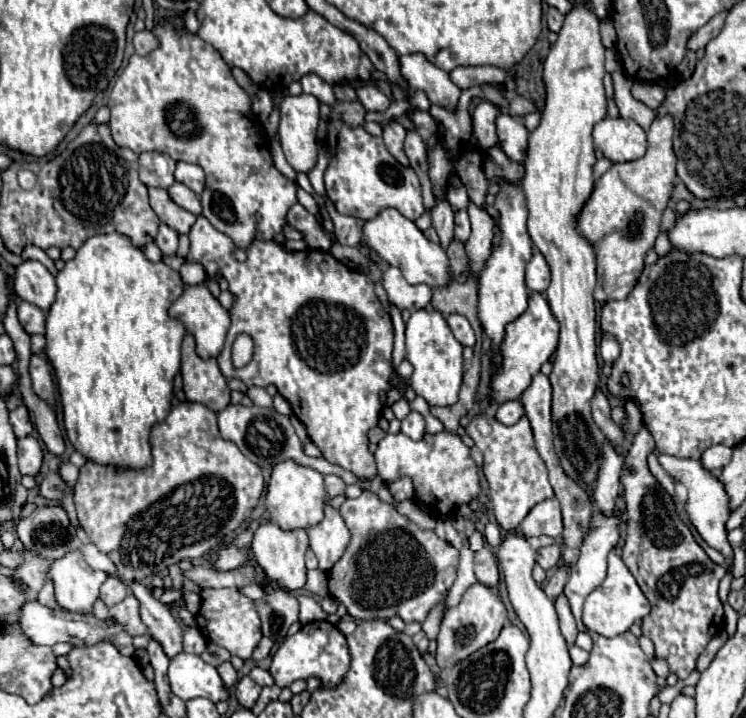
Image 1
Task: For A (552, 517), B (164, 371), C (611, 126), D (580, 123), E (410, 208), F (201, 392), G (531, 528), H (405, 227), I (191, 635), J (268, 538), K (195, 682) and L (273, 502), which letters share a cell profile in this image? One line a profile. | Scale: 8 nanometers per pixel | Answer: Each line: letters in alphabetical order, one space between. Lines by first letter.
A G
B
C
D
E
F
H
I
J
K
L

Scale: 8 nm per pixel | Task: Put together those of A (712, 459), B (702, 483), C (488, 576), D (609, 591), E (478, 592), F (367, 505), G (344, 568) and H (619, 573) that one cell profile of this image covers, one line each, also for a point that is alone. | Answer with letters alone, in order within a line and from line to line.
A
B
C
D H
E
F G

